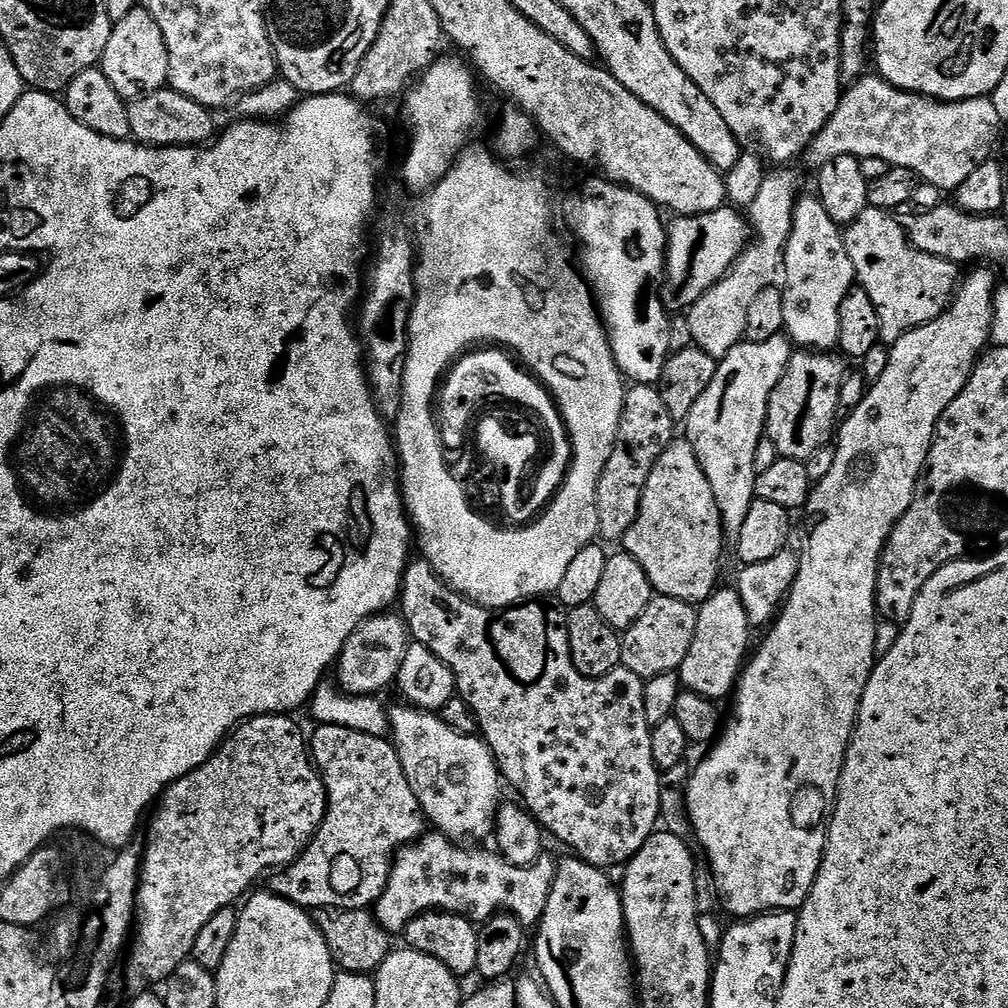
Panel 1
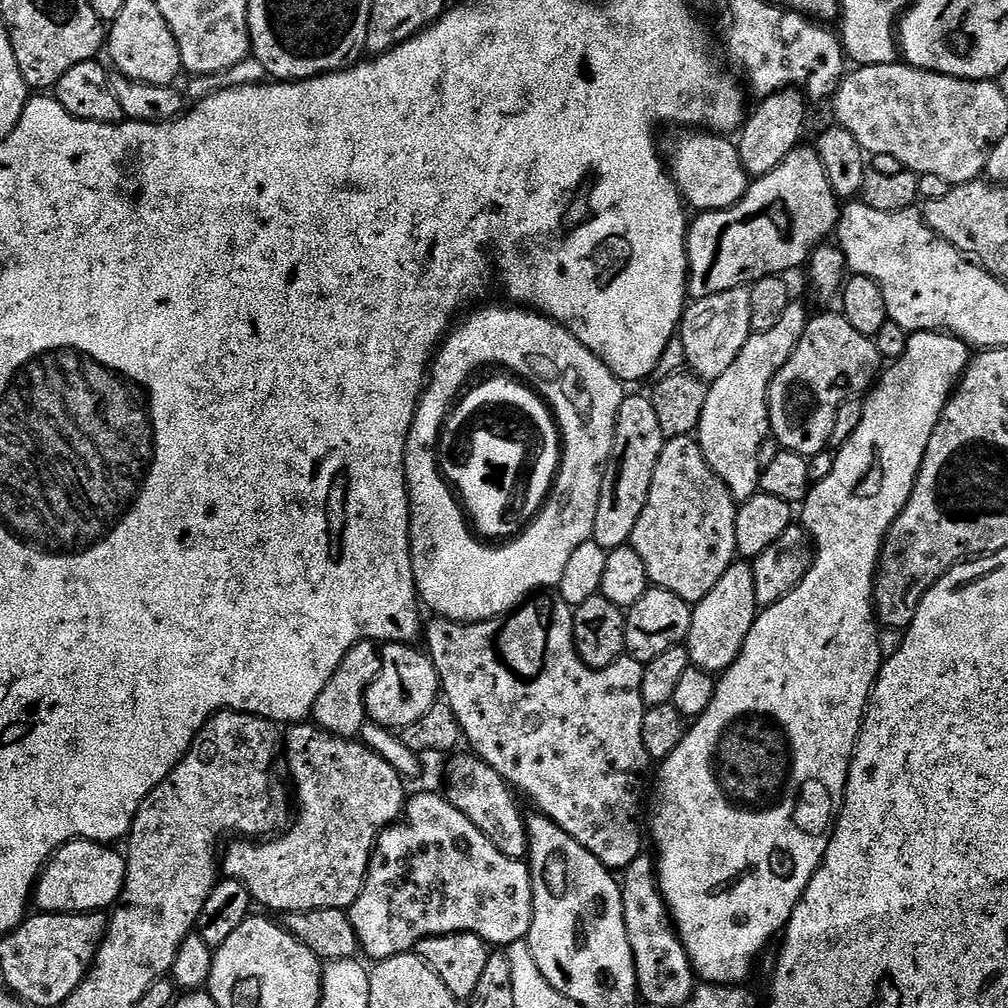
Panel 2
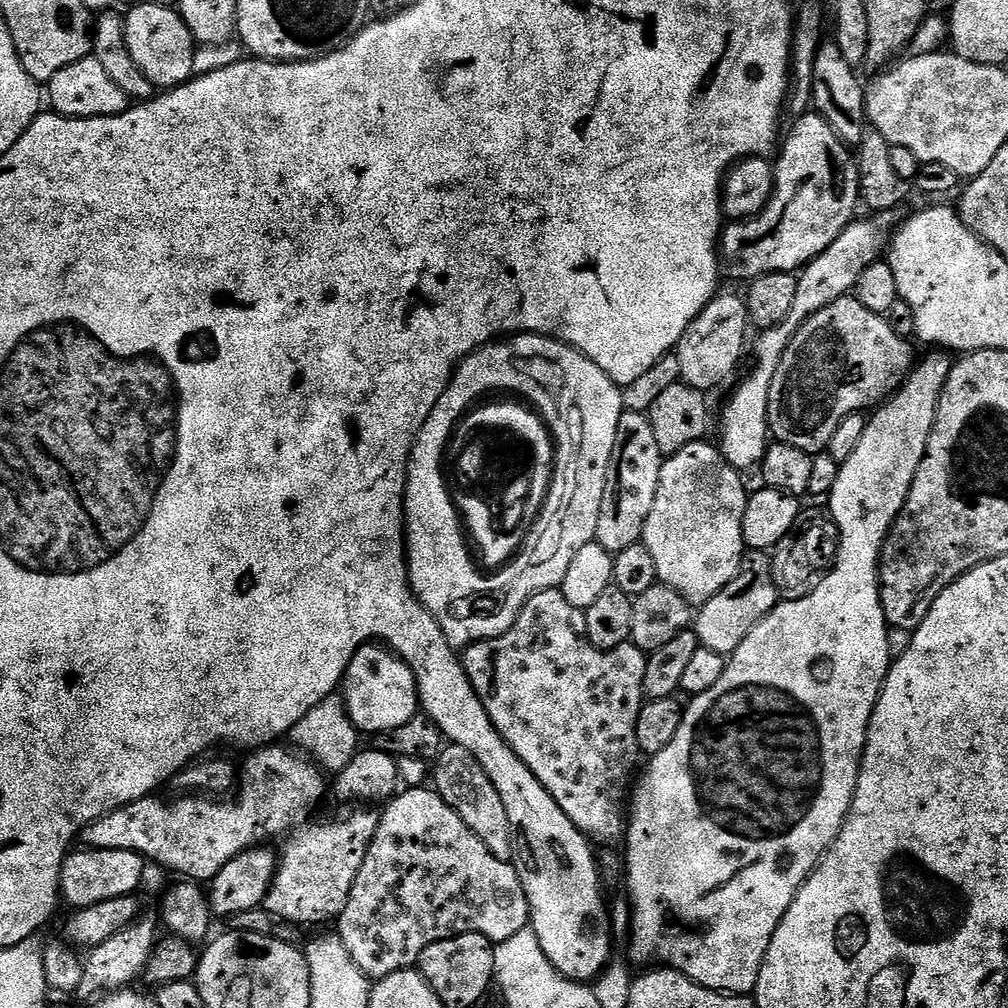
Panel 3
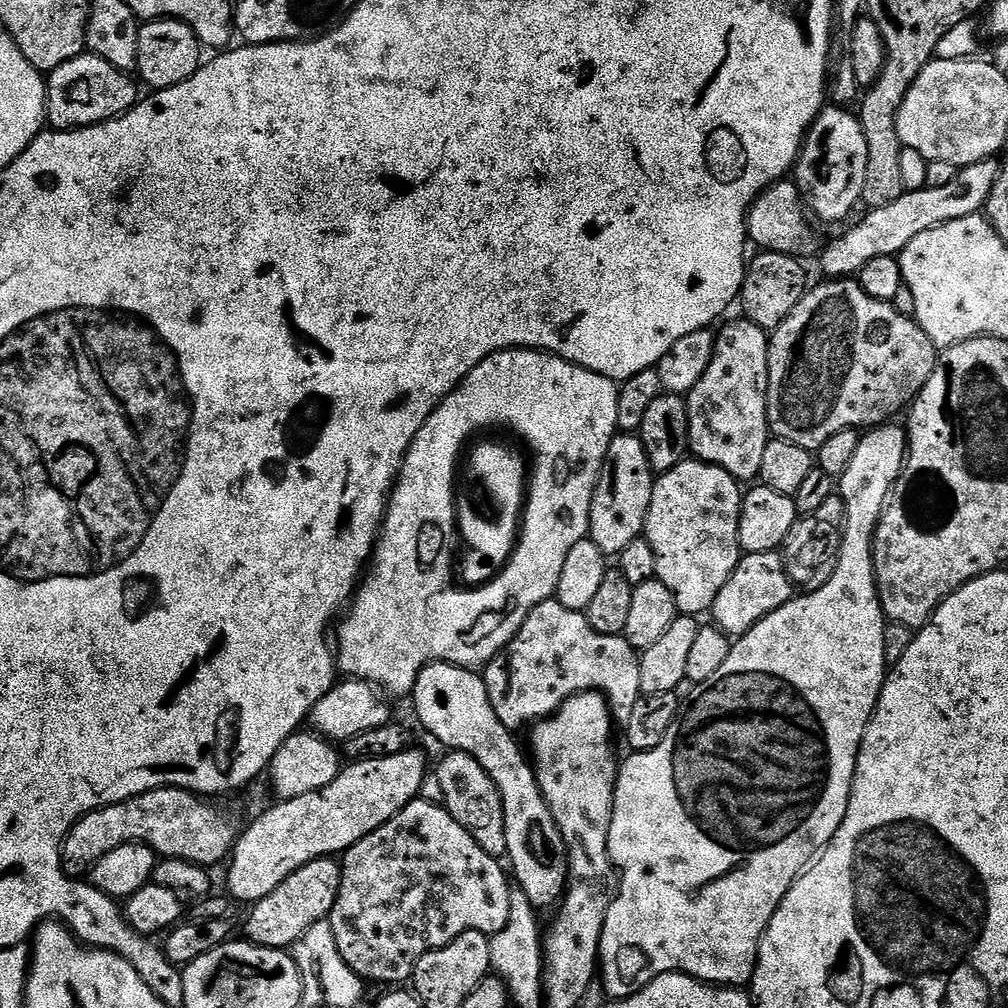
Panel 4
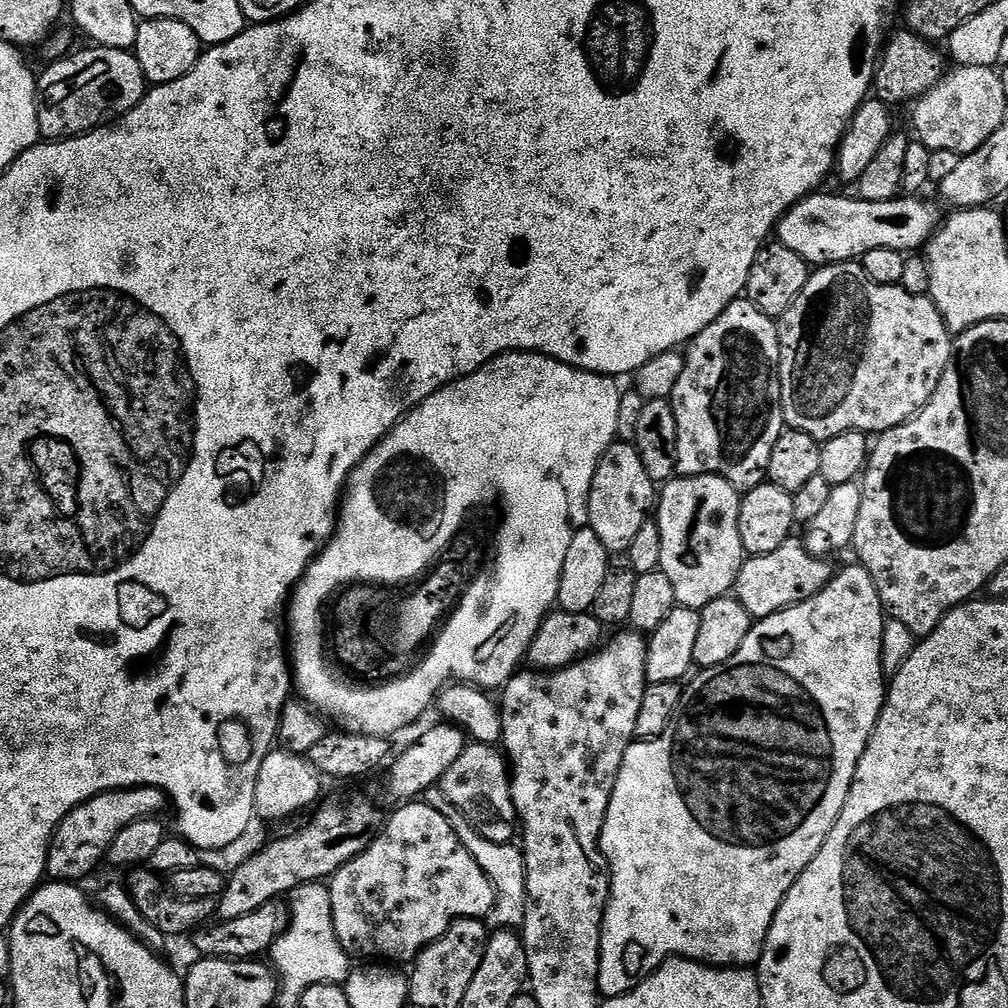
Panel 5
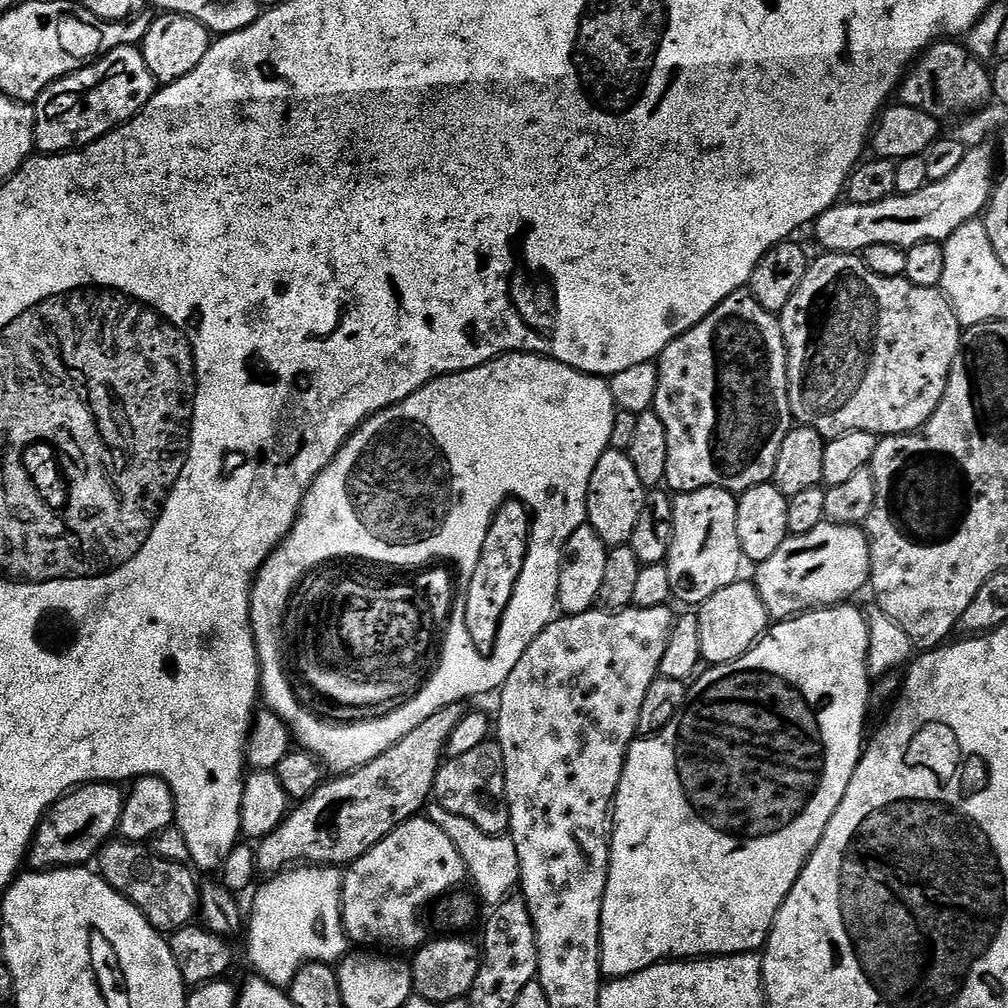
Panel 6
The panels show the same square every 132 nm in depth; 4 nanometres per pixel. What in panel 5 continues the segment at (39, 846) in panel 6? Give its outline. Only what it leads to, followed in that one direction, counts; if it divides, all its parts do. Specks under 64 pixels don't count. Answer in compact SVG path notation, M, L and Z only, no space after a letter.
M137 786L135 788L115 788L113 792L103 792L90 798L82 806L70 810L70 814L66 814L66 818L56 828L56 833L53 834L48 847L47 879L52 882L84 882L80 880L86 879L99 866L100 860L102 864L114 838L118 838L118 834L123 828L130 826L130 822L135 820L155 817L160 814L156 812L162 811L166 806L169 807L169 804L170 801L165 796L163 788Z

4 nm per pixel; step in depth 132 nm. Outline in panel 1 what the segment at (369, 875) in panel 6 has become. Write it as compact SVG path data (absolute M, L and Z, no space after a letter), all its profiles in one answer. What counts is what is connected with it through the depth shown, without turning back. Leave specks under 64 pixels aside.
M425 831L419 840L412 841L396 853L386 890L374 905L376 921L390 934L403 933L411 920L418 918L423 912L437 910L465 916L473 922L483 922L491 919L492 916L507 914L518 918L518 922L522 922L525 926L539 925L546 910L546 902L550 898L550 890L554 886L557 861L551 860L548 854L544 854L530 866L514 866L495 851L483 852L480 848L483 847L472 846L472 849L467 852L464 846L451 840L443 832Z

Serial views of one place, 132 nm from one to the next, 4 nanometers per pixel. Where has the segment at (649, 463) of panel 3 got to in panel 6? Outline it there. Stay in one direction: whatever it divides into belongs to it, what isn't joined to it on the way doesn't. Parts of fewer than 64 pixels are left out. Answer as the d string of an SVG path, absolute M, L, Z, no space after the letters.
M609 447L608 451L602 454L602 458L598 458L594 474L590 474L590 486L586 498L588 511L586 522L609 548L628 544L634 534L634 526L638 526L645 495L646 489L642 478L638 478L638 473L634 471L634 462L630 462L628 453Z

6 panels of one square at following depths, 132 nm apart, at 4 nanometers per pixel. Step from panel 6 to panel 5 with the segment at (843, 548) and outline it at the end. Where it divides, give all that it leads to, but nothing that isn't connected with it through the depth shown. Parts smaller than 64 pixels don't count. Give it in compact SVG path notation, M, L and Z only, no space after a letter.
M790 538L770 554L745 559L736 579L734 595L751 616L765 620L783 608L793 608L795 604L817 596L834 575L834 568L828 564L831 563L827 559L811 556L799 539Z

